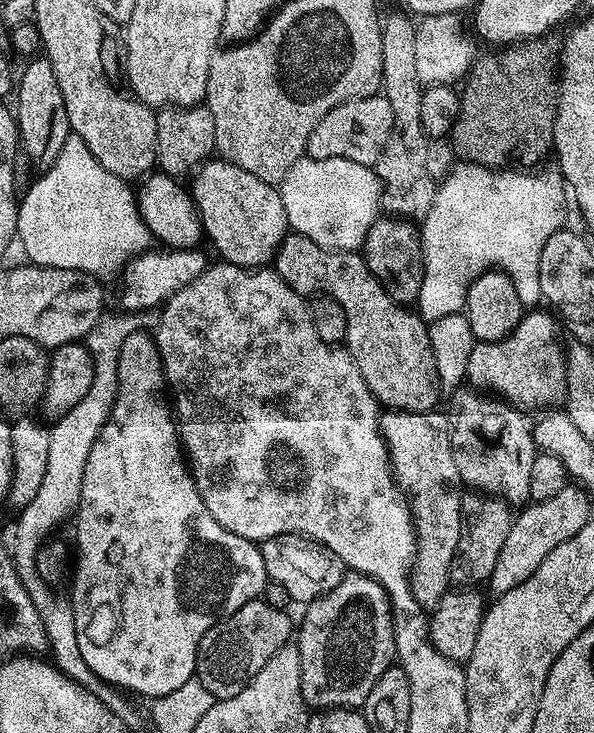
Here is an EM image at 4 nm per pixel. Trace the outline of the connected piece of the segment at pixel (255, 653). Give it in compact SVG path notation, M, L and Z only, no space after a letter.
M257 598L234 610L234 614L223 616L202 634L202 642L198 642L195 679L200 680L215 701L234 698L234 694L243 690L254 674L278 654L283 644L293 639L294 620L288 614L285 609L275 608L263 598Z

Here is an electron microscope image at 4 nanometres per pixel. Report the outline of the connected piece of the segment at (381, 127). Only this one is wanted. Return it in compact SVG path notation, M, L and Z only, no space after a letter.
M383 94L347 100L334 106L334 110L324 115L318 122L318 126L314 126L314 130L310 130L306 155L315 160L318 158L350 158L350 162L375 165L390 138L391 125L390 102Z

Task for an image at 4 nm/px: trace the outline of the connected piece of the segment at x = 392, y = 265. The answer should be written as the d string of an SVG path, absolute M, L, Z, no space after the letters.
M387 214L381 215L370 226L364 239L362 255L368 269L380 279L386 294L396 304L412 306L416 304L418 294L422 290L424 277L424 251L420 245L421 233L416 232L411 223L401 222Z

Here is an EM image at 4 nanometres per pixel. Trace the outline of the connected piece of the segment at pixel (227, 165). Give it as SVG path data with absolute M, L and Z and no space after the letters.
M223 158L205 160L191 180L192 200L196 203L207 243L212 243L220 255L217 257L223 263L239 268L271 265L275 261L276 251L290 231L279 187Z

